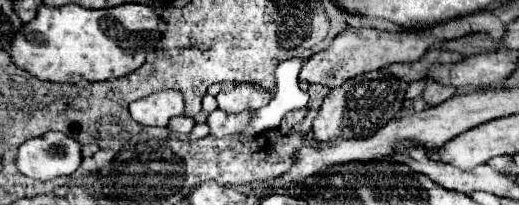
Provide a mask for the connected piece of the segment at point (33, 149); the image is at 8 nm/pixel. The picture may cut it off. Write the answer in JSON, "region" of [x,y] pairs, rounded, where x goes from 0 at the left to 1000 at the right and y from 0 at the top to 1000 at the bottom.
{"region":[[[89,644],[35,722],[31,820],[69,878],[135,859],[158,790],[154,702],[119,644]]]}

